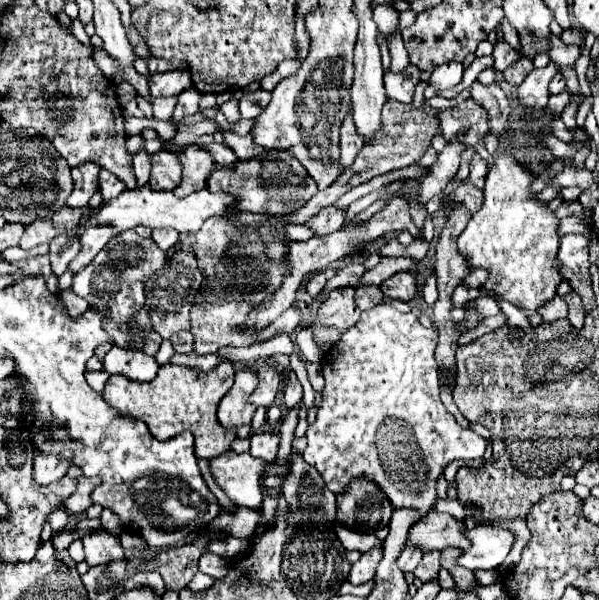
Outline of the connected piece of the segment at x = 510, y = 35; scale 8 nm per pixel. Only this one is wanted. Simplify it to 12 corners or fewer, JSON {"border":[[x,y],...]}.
{"border":[[506,19],[502,21],[504,41],[518,51],[518,33]]}

